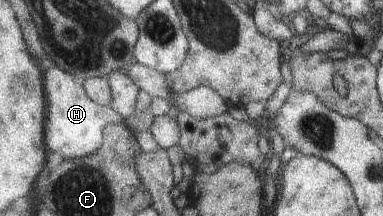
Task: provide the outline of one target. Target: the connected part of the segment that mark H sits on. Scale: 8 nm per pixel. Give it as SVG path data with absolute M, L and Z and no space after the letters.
M58 65L45 71L46 102L48 103L48 122L46 123L46 146L53 151L61 151L67 159L81 159L101 149L104 131L109 124L128 122L115 108L95 103L84 84Z

